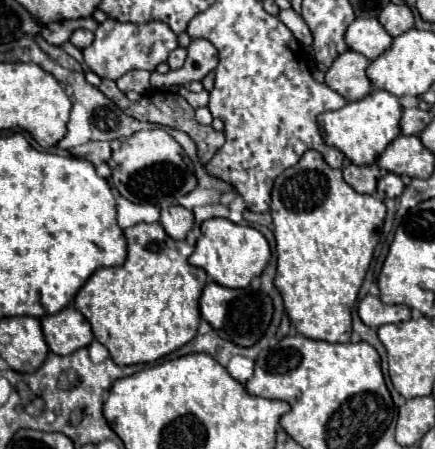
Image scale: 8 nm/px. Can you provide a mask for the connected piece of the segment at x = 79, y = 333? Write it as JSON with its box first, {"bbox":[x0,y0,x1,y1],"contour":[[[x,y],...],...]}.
{"bbox":[42,306,94,354],"contour":[[[66,306],[58,314],[42,316],[42,330],[54,354],[72,354],[94,340],[90,322],[74,306]]]}

